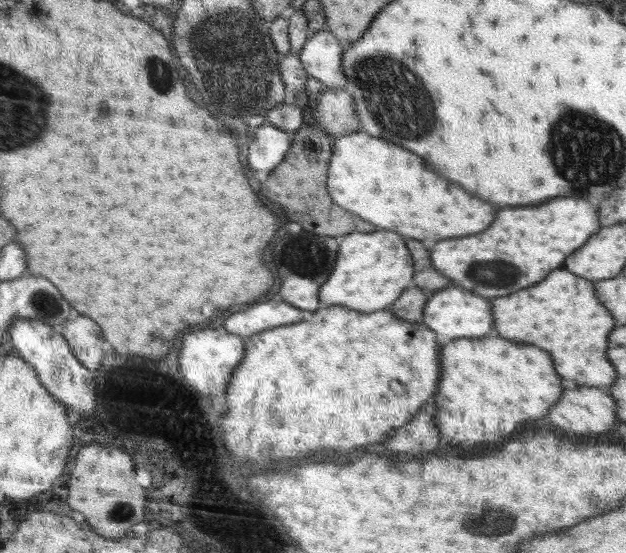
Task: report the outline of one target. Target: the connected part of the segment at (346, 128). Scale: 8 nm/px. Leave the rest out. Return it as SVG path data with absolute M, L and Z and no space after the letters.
M326 88L317 107L313 108L313 115L316 124L335 138L356 132L361 126L353 97L343 88Z

